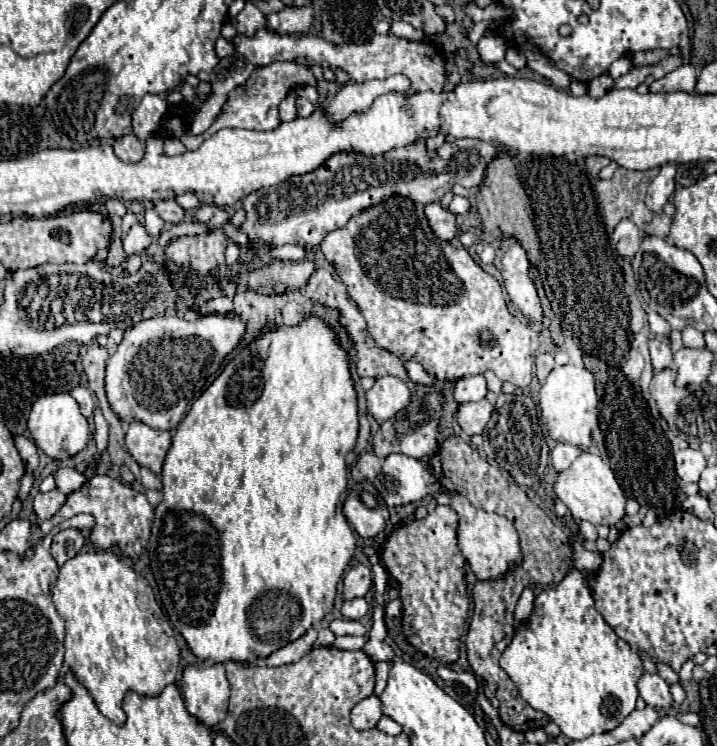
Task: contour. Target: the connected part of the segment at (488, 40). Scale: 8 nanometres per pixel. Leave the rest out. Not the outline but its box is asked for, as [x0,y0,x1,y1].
[477,35,507,63]

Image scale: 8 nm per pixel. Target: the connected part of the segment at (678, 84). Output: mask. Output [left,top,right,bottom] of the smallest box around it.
[649,65,697,93]

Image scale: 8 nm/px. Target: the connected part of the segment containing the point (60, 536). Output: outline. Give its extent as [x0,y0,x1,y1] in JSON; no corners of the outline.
[51,529,85,567]

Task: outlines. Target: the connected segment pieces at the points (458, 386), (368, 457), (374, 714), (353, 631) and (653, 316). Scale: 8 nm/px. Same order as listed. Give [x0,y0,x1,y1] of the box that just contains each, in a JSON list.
[[453,375,487,403],[351,453,383,481],[351,695,381,729],[329,619,365,635],[647,309,671,337]]

